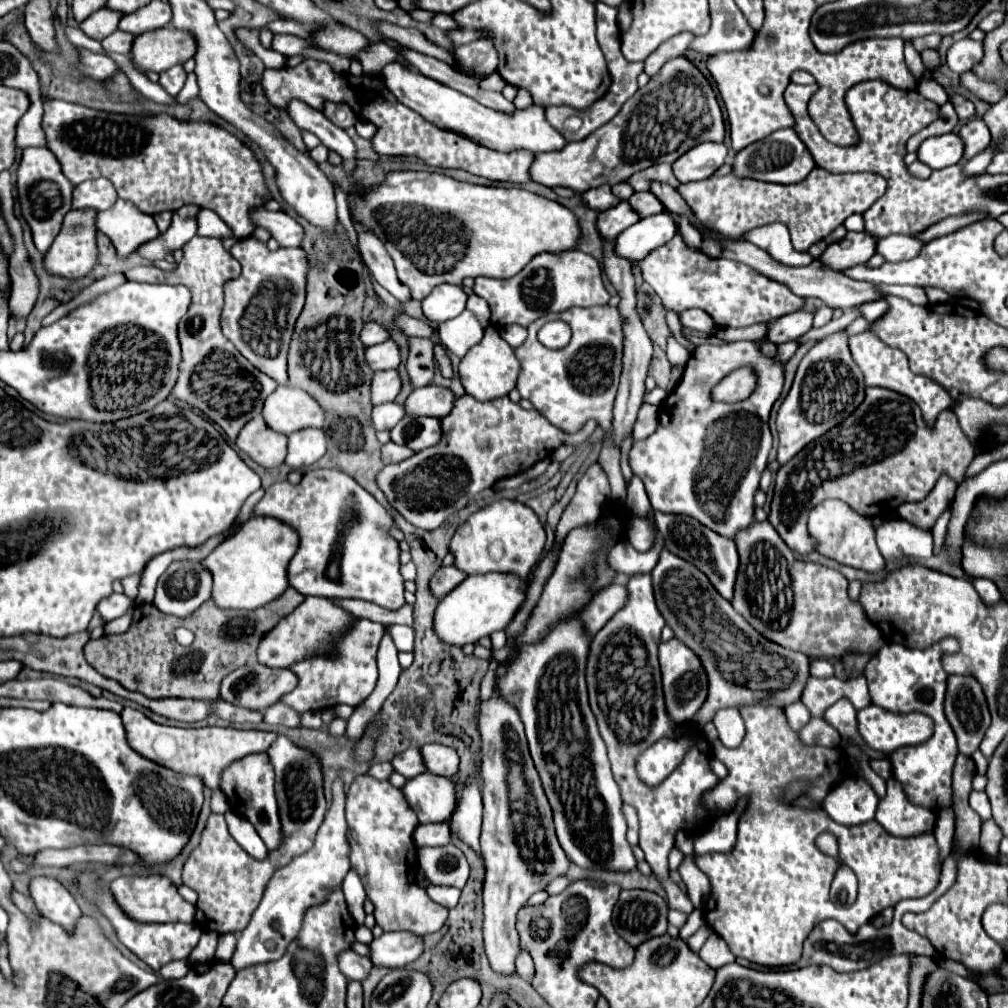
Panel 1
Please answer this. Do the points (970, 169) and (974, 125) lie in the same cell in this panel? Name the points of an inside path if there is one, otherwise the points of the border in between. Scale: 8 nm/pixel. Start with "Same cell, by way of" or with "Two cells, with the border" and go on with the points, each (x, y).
Two cells, with the border (964, 162), (974, 158), (976, 155), (984, 151), (988, 147), (988, 144), (990, 144), (991, 139)

